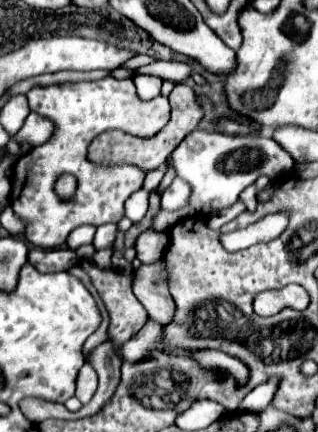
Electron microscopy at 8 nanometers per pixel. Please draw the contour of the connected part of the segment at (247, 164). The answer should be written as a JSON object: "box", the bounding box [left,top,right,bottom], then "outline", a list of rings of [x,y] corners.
{"box":[152,131,294,231],"outline":[[[192,131],[188,133],[182,143],[170,153],[166,167],[172,167],[176,177],[184,179],[192,193],[186,207],[180,211],[164,211],[160,209],[152,217],[152,231],[170,231],[172,225],[178,221],[192,217],[192,215],[204,215],[210,209],[226,209],[238,201],[238,195],[242,189],[252,185],[260,175],[266,175],[270,179],[288,173],[294,169],[292,157],[274,141],[268,137],[232,137],[224,133],[208,133],[208,131]]]}

